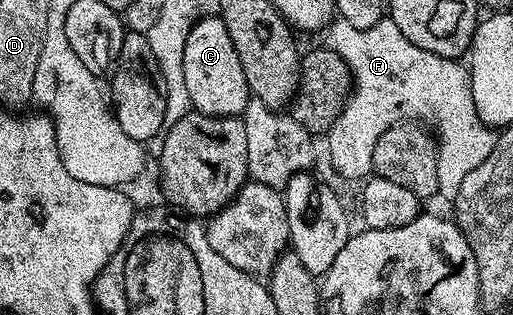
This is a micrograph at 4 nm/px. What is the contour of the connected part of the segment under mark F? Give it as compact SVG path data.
M388 16L364 31L357 31L350 24L335 20L326 27L324 37L325 49L336 51L346 61L352 75L350 97L346 99L345 108L324 138L330 149L330 162L335 172L342 178L365 180L371 177L372 152L376 148L376 140L384 136L386 129L411 120L425 120L432 127L438 143L438 194L446 197L446 200L453 200L460 192L460 184L464 184L464 176L488 160L496 141L495 131L482 123L472 100L469 69L461 61L416 48L416 44L412 44L412 40L408 40Z

